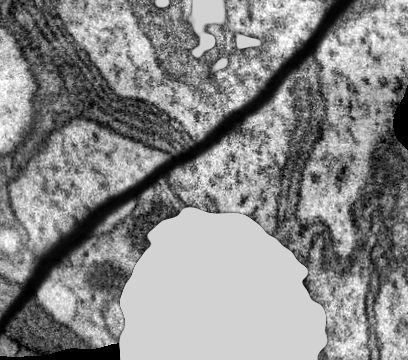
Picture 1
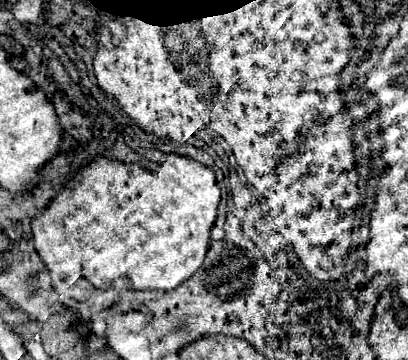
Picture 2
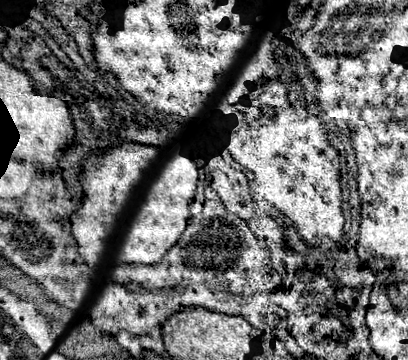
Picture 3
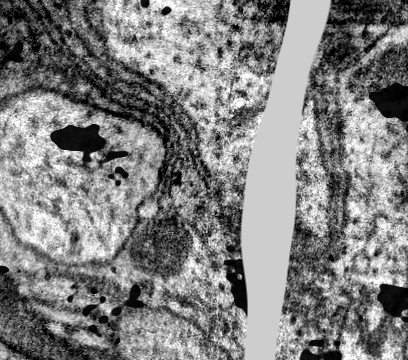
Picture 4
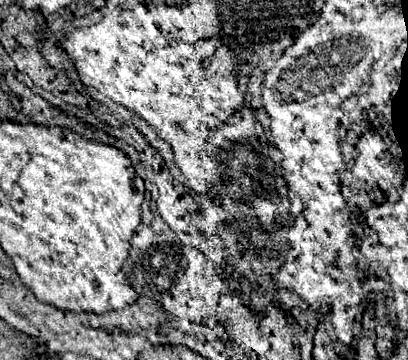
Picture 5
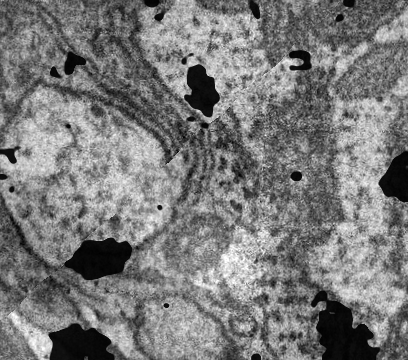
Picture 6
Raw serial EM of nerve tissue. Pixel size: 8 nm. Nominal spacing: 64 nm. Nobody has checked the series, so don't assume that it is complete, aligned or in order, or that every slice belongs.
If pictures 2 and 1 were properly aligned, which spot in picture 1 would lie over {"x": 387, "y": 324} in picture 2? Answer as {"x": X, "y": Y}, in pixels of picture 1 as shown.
{"x": 317, "y": 285}

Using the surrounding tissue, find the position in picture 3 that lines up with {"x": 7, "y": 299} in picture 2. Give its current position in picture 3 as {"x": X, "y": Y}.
{"x": 41, "y": 293}

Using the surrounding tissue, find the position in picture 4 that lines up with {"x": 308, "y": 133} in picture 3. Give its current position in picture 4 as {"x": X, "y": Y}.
{"x": 314, "y": 154}

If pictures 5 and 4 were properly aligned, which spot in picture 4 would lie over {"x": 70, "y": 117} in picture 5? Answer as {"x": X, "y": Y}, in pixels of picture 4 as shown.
{"x": 97, "y": 78}

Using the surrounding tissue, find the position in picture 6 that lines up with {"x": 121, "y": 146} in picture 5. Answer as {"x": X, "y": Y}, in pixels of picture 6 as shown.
{"x": 161, "y": 139}

